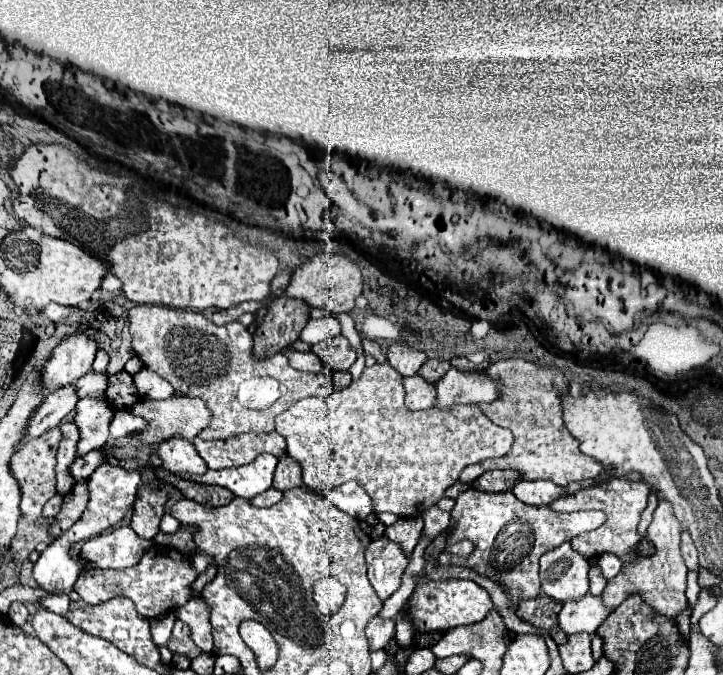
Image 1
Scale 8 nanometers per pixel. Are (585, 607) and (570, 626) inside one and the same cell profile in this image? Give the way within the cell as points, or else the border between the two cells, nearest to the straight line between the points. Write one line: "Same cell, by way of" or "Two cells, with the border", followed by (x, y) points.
Same cell, by way of (580, 618)

